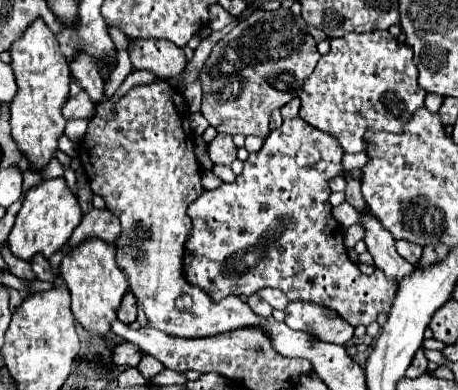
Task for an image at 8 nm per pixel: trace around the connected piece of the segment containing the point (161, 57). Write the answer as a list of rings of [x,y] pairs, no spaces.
[[[133,39],[127,47],[133,69],[147,69],[159,77],[175,77],[185,67],[185,51],[167,39]]]

